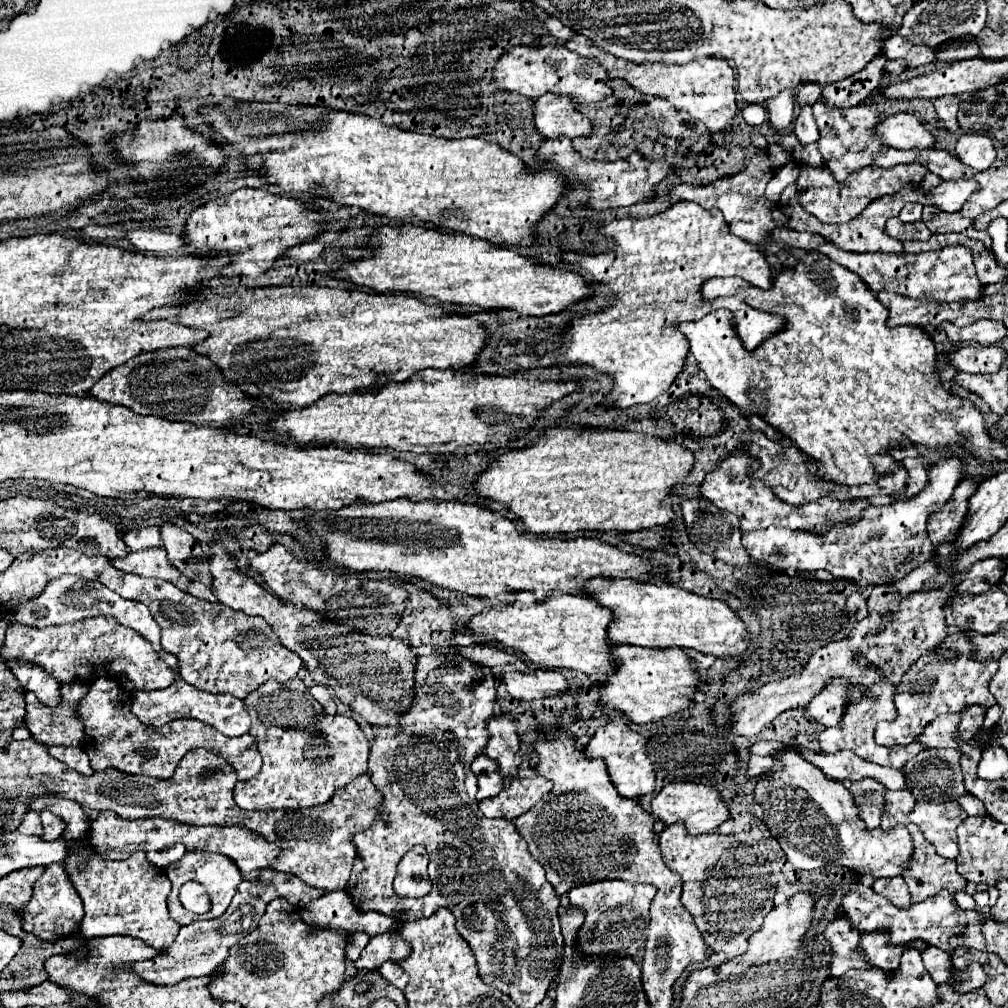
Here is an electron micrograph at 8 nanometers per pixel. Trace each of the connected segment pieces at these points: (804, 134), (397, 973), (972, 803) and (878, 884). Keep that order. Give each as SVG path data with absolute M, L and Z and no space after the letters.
M802 105L800 107L800 115L794 121L794 133L802 143L812 143L818 141L818 127L816 121L812 117L812 109L810 105Z
M382 963L382 965L376 969L376 973L378 973L382 979L386 979L388 983L392 983L394 987L398 987L398 989L404 989L406 983L408 983L408 975L406 975L396 963Z
M970 793L960 799L960 805L964 807L964 811L966 811L968 815L986 815L984 803L980 803L980 799L976 799L976 797L970 795Z
M900 875L888 877L888 879L874 879L872 889L878 895L884 895L886 899L890 899L896 907L910 907L912 905L908 885L904 883L904 879Z

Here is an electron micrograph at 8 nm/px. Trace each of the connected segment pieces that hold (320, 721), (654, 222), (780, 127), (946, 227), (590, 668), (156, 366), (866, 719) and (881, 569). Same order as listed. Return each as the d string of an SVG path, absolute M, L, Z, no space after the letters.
M290 679L286 683L278 681L266 681L256 691L252 691L246 699L246 711L252 719L250 735L258 743L258 751L262 755L262 769L258 775L246 781L236 781L234 785L234 801L242 809L302 809L312 807L318 803L326 803L338 787L344 787L358 775L368 771L368 753L370 745L364 737L358 723L348 715L328 715L324 707L312 699L308 687L302 683L302 679Z
M678 201L670 209L646 217L646 219L620 219L612 221L598 231L606 237L612 239L612 247L588 255L582 251L562 251L560 259L566 265L582 267L594 275L596 283L606 285L614 299L612 303L594 313L594 315L580 315L574 317L566 331L562 331L562 341L560 347L556 349L546 349L546 353L538 353L538 349L530 349L520 355L510 355L508 361L520 365L520 367L548 367L548 365L590 365L592 369L606 373L612 379L612 391L604 397L602 405L604 407L614 407L614 409L628 409L630 405L636 403L650 403L676 379L676 375L682 371L686 353L688 353L688 341L684 335L676 329L678 323L682 321L698 321L704 315L712 311L712 303L706 303L700 295L700 285L710 279L710 277L732 277L738 275L746 279L748 283L756 287L770 287L772 283L772 267L764 259L764 255L758 251L756 245L742 241L740 237L734 237L728 233L728 225L722 219L720 211L712 209L702 209L698 203L688 203L688 201Z
M782 91L782 95L772 97L764 103L768 111L770 129L774 134L784 131L790 121L792 121L792 111L794 111L794 97L792 91Z
M924 205L922 221L928 225L928 229L930 229L932 233L950 233L950 231L964 233L966 237L980 239L985 247L991 249L992 239L990 235L988 235L986 231L976 231L976 229L972 227L972 221L962 219L960 213L944 213L944 211L940 211L938 207Z
M516 591L516 601L500 607L490 607L474 615L466 631L472 635L492 637L498 645L522 653L532 665L540 669L574 669L582 673L612 671L608 657L610 641L606 627L612 621L612 613L600 607L594 599L580 593L556 593L544 601L536 601L530 591Z
M172 347L142 353L128 363L108 371L90 393L114 405L124 405L140 415L156 415L168 421L188 421L192 425L224 427L228 421L242 419L256 411L254 399L228 383L210 359L196 355L190 347Z
M886 679L874 683L872 687L864 687L864 691L872 691L876 695L876 699L864 699L864 695L860 695L860 691L852 691L852 703L848 703L848 707L844 707L844 719L840 719L840 727L832 727L832 729L824 729L818 735L818 743L820 749L824 753L834 753L834 751L842 751L842 749L852 749L858 757L870 761L870 763L878 763L878 765L886 765L886 767L894 767L894 769L902 769L904 763L908 759L912 759L925 749L924 745L914 741L904 746L884 747L876 745L874 741L874 727L878 721L892 721L896 719L896 707L894 707L894 695L896 695L896 685L886 683Z
M956 455L942 457L926 469L928 485L910 499L896 501L886 507L868 507L862 517L874 517L868 521L856 521L840 531L840 523L824 535L812 535L812 531L792 531L768 527L764 531L754 531L742 537L742 545L754 561L772 565L778 571L798 569L816 571L826 569L834 577L846 577L856 583L880 585L884 581L898 581L920 563L932 559L932 543L928 539L928 515L940 511L944 503L952 497L954 487L960 483L964 471L964 461Z

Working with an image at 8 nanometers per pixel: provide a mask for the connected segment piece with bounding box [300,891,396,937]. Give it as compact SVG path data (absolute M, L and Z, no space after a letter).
M346 891L328 893L300 909L300 917L304 923L324 929L344 931L354 935L358 931L366 931L370 937L388 933L396 929L396 921L388 915L374 911L358 911Z

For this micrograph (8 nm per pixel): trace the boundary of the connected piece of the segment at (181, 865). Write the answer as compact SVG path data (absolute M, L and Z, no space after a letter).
M186 851L184 853L184 859L172 863L166 867L166 875L168 879L172 881L172 893L168 897L168 909L170 909L170 917L180 923L180 925L188 925L190 923L190 911L186 909L180 909L180 899L178 899L178 887L184 885L186 881L196 881L200 885L204 885L204 889L208 891L210 895L210 901L212 901L212 907L208 913L204 915L198 915L198 919L206 917L206 919L214 919L218 915L222 915L226 911L226 907L230 905L234 893L236 893L236 887L238 883L242 881L242 875L240 875L240 869L236 867L236 863L232 863L232 859L224 857L224 855L216 855L216 853L206 853L206 851Z

